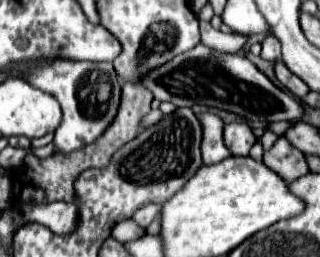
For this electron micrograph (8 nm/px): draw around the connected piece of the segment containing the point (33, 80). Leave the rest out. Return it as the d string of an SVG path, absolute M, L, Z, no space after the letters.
M55 61L53 65L37 65L27 79L31 85L49 91L63 109L63 121L55 131L55 153L69 155L91 145L115 121L121 103L121 85L111 63L91 61Z

